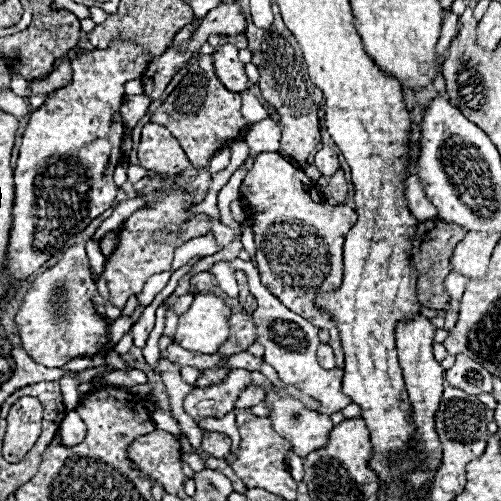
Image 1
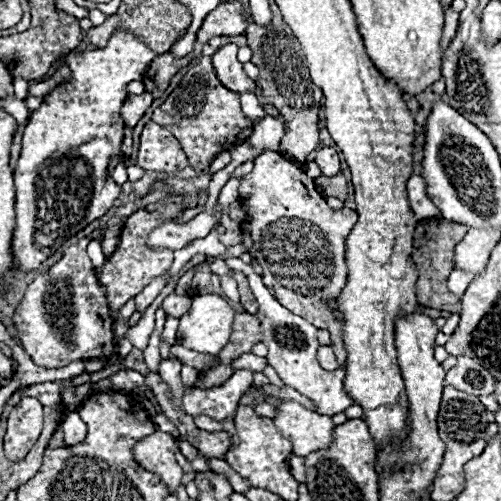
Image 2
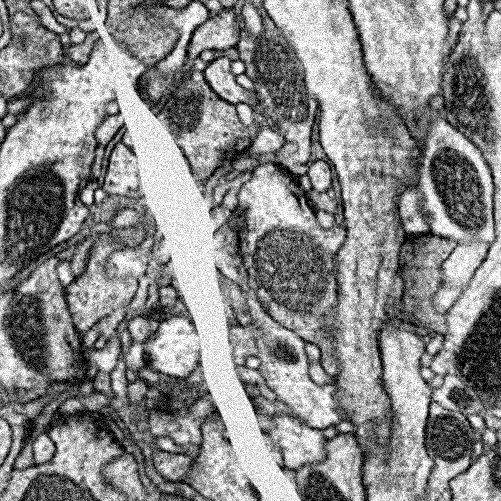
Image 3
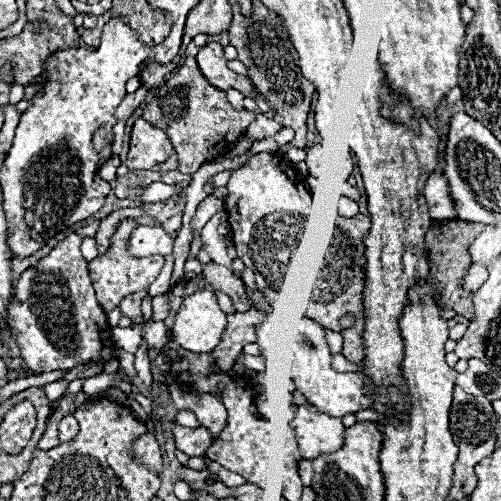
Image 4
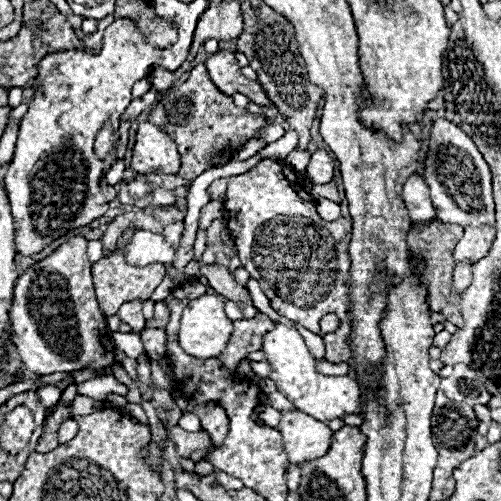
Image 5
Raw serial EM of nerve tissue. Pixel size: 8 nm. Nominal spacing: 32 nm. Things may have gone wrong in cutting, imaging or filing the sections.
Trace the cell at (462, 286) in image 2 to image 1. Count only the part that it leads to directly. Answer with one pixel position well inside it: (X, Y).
(456, 283)

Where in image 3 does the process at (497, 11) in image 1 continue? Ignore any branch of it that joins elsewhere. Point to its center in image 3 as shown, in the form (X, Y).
(498, 21)

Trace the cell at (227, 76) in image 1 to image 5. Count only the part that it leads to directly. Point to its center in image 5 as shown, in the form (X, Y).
(224, 72)

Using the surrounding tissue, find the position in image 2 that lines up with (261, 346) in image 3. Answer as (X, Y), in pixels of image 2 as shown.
(270, 334)

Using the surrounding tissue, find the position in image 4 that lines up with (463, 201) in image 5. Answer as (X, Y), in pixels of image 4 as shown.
(485, 197)

